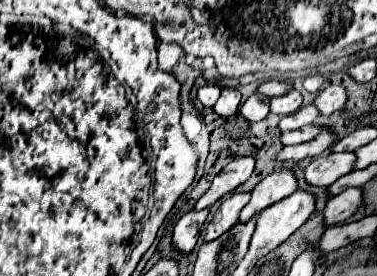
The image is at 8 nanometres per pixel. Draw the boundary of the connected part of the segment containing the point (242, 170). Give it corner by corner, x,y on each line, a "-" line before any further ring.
237,156
233,158
211,182
211,188
197,200
195,210
203,210
207,206
213,206
219,198
225,194
233,192
239,184
243,184
255,168
255,158
253,156

